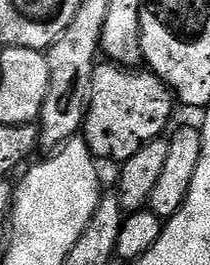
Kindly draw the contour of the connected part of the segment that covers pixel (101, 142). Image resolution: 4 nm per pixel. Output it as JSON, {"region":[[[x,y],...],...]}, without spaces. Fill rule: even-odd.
{"region":[[[100,62],[92,72],[94,87],[90,92],[88,113],[84,115],[82,139],[97,161],[123,162],[134,158],[134,154],[138,154],[138,150],[142,150],[142,146],[146,146],[151,140],[161,139],[169,131],[168,123],[172,120],[172,104],[174,105],[172,89],[155,72],[151,70],[136,71],[140,70],[133,70],[131,67],[121,66],[115,62]]]}

